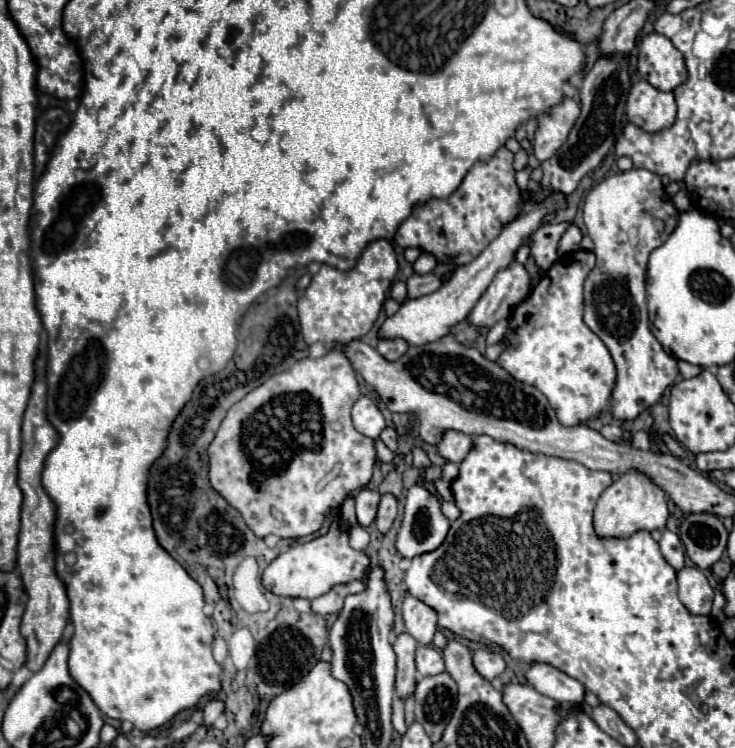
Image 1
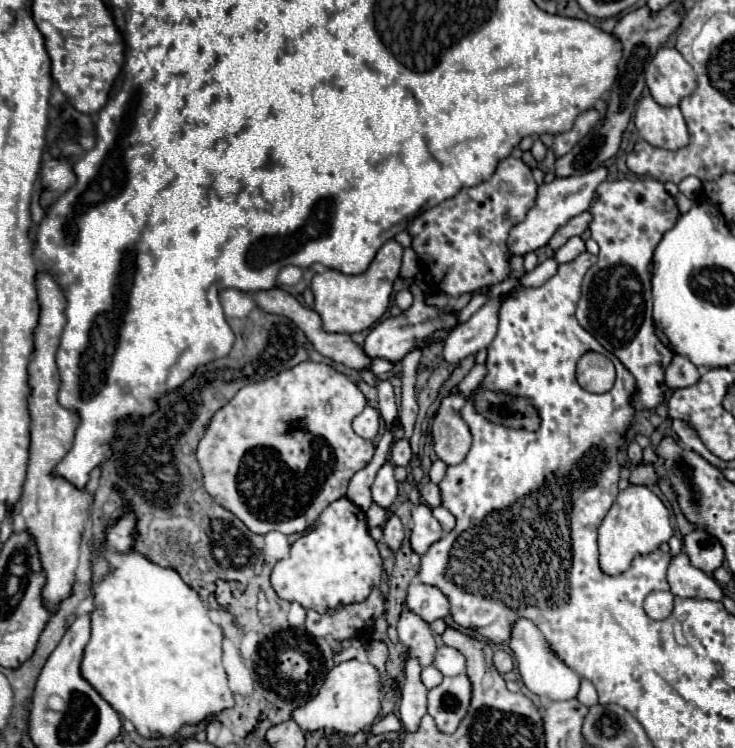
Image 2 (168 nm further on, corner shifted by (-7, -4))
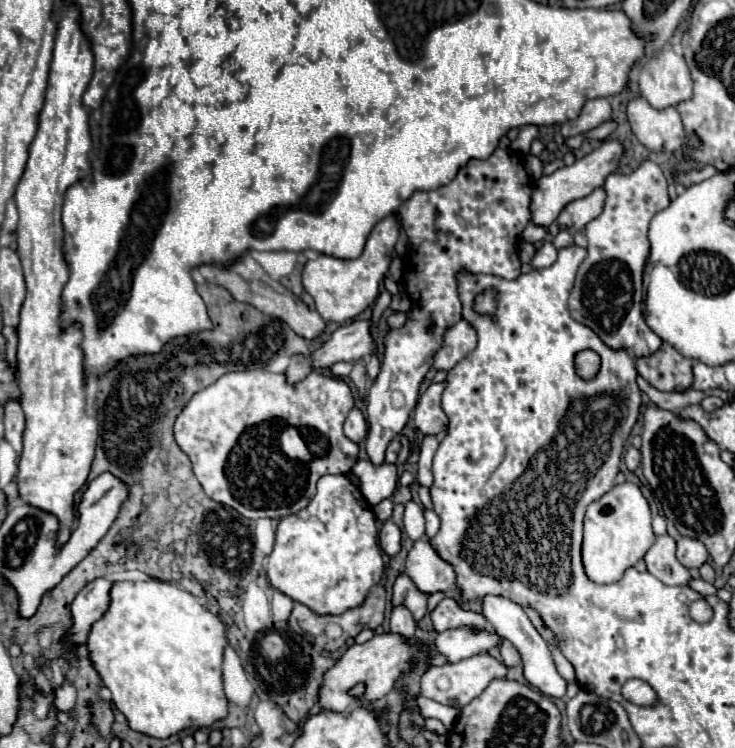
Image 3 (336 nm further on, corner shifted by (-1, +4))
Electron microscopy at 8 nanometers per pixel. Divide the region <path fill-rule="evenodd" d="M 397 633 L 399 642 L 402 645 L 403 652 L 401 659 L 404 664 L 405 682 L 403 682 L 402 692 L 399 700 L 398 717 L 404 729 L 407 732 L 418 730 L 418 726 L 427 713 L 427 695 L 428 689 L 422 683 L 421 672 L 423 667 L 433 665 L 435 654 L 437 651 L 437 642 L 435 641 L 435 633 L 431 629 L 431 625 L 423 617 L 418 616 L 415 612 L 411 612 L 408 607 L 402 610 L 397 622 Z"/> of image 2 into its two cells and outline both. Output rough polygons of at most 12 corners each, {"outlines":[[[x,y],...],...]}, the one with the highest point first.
{"outlines":[[[406,607],[397,633],[422,667],[433,665],[437,642],[428,621]],[[405,657],[405,682],[398,717],[407,732],[418,730],[427,713],[422,665]]]}

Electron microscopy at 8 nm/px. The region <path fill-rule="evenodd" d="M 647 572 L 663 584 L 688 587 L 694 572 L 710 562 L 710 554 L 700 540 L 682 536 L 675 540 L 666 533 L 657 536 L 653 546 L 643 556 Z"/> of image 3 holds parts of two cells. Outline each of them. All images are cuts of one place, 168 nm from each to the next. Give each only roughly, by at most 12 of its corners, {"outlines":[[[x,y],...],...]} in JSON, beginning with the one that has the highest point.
{"outlines":[[[657,536],[643,556],[663,584],[688,587],[693,570],[676,556],[677,540]],[[690,536],[677,540],[676,556],[684,567],[698,571],[710,562],[704,543]]]}

